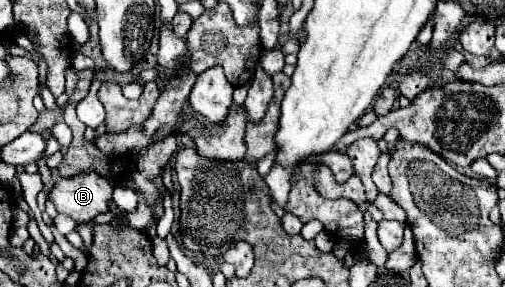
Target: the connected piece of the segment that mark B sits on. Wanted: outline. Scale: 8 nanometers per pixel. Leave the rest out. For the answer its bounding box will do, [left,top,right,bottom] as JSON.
[48,174,112,222]

